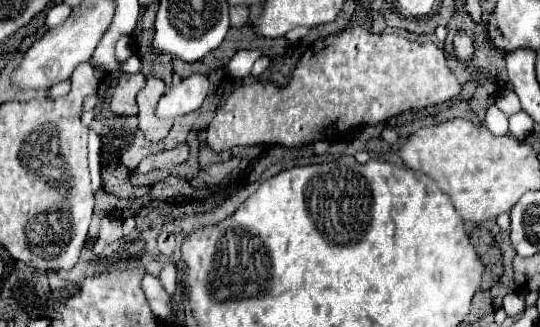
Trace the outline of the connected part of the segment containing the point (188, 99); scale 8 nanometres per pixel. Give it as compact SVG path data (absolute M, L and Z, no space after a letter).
M190 75L178 85L172 85L162 99L158 101L156 113L158 117L180 117L200 109L202 101L206 99L210 88L209 80L204 75Z

